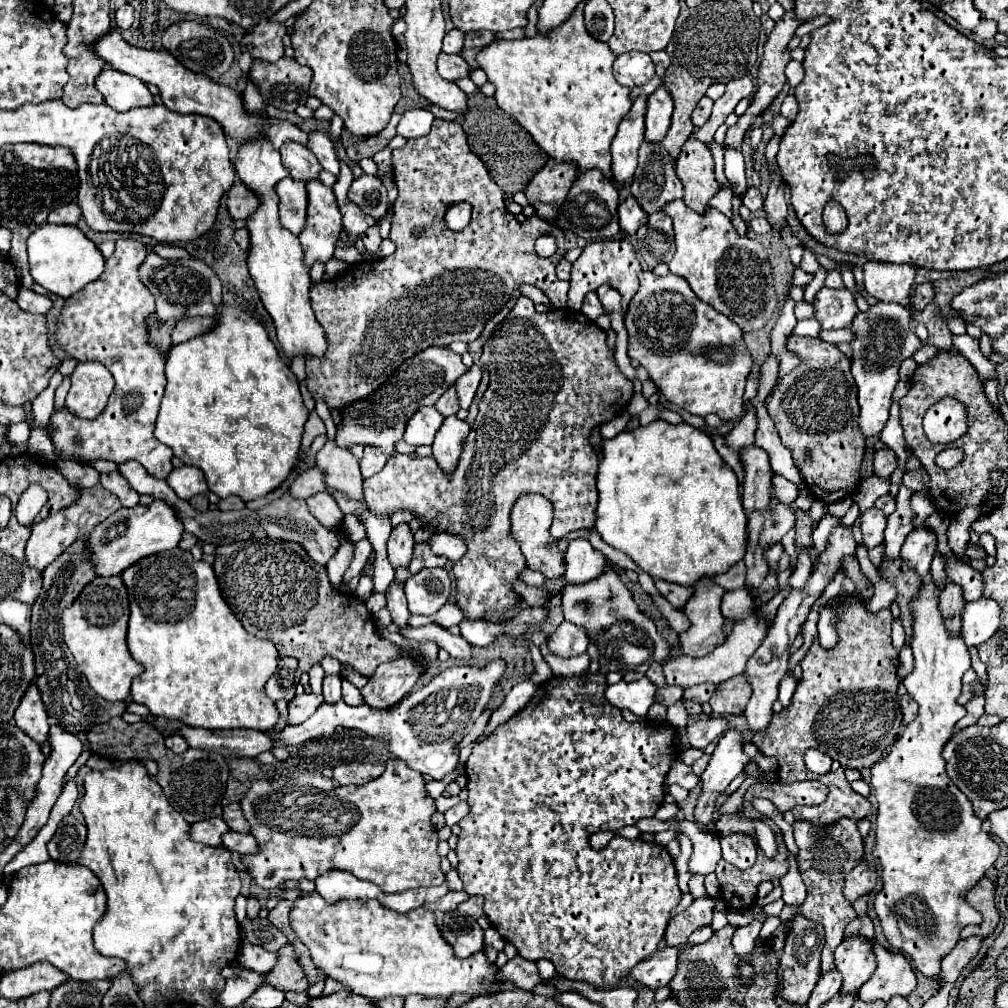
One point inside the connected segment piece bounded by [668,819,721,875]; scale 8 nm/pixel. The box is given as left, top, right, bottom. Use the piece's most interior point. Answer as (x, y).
(703, 860)

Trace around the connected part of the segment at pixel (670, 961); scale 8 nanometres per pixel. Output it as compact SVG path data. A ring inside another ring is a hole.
M665 947L659 953L655 953L653 957L637 963L629 971L629 977L635 983L645 985L651 991L657 991L657 989L665 987L673 979L675 967L677 967L677 955L679 955L679 949Z

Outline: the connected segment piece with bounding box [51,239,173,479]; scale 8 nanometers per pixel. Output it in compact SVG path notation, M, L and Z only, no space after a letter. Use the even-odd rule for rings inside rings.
M119 239L115 253L105 261L103 275L65 301L55 331L59 345L79 362L103 363L115 379L115 389L103 413L93 421L77 419L67 413L65 407L53 411L51 441L57 445L59 457L65 459L75 457L83 463L107 459L117 465L137 461L149 475L167 479L173 469L173 451L153 435L159 403L165 391L165 353L157 351L147 341L145 319L155 311L155 299L139 281L137 273L145 255L147 247L141 241Z

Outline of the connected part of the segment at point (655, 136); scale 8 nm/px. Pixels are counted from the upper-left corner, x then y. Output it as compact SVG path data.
M659 85L655 93L647 97L647 113L645 113L645 139L661 141L669 131L673 113L673 99L667 87Z

